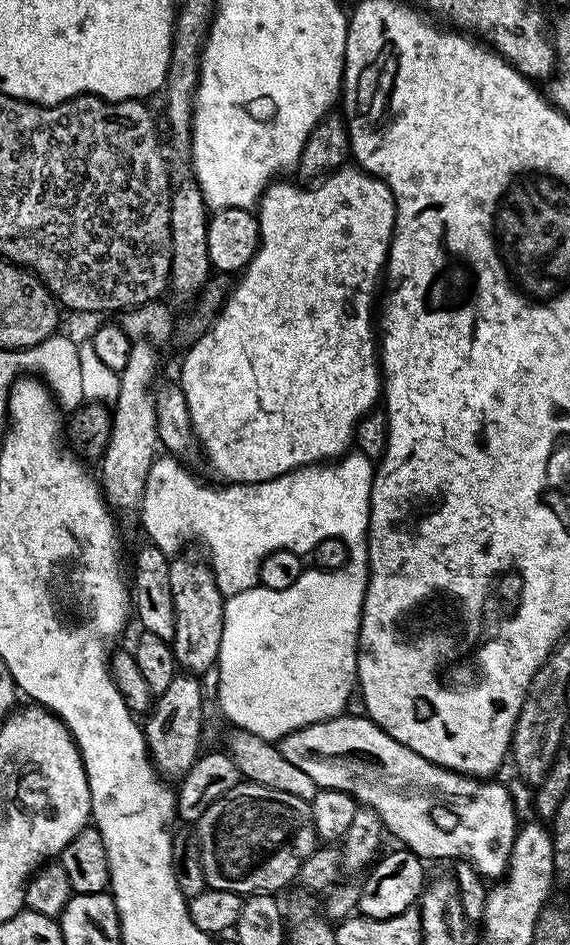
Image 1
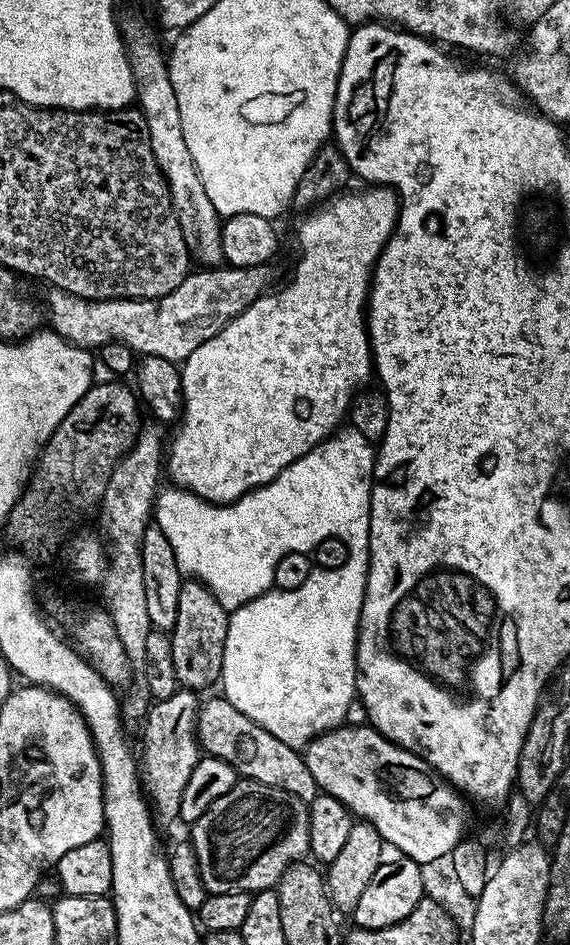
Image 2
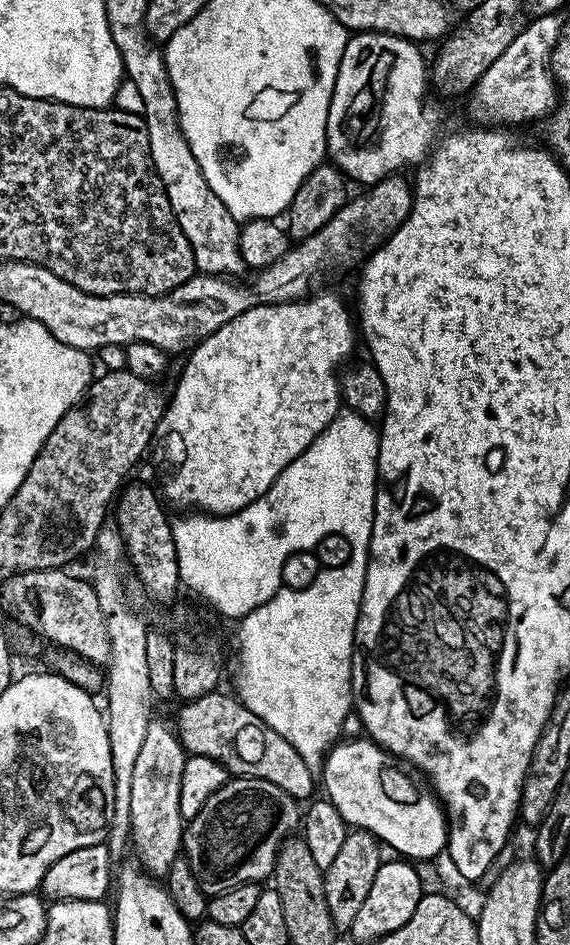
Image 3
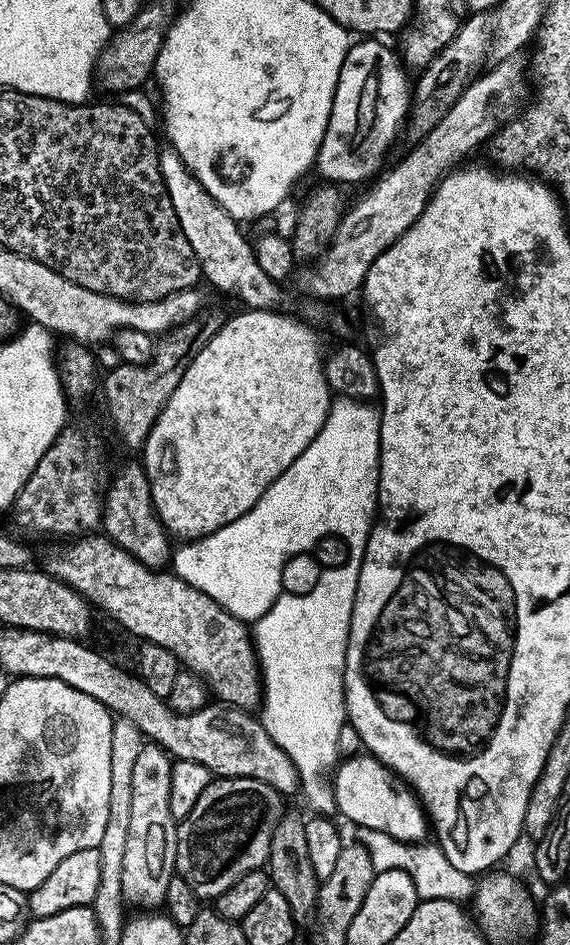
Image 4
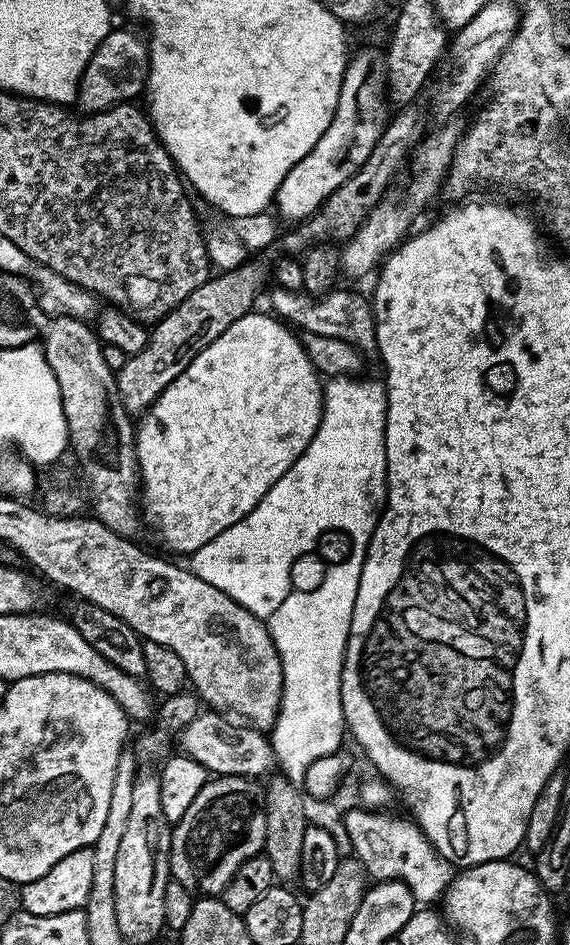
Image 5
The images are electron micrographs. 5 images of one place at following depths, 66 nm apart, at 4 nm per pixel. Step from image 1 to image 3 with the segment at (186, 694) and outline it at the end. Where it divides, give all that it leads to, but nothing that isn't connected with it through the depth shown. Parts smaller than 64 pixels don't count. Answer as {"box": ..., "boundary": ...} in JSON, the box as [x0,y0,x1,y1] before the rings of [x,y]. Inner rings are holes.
{"box":[130,718,189,878],"boundary":[[[153,718],[146,730],[146,738],[142,742],[142,751],[134,762],[134,774],[130,781],[130,822],[132,823],[130,842],[134,852],[136,848],[137,854],[140,855],[139,863],[143,871],[156,878],[163,877],[182,852],[186,821],[182,818],[182,810],[178,806],[178,794],[182,794],[182,772],[188,758],[189,753],[185,752],[184,743],[180,740],[175,727],[169,721],[167,724],[160,718]]]}

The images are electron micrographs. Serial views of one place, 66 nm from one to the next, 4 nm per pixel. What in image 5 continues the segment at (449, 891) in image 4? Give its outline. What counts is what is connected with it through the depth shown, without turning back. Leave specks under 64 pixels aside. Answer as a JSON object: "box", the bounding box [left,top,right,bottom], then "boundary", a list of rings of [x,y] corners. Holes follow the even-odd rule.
{"box":[343,806,456,905],"boundary":[[[360,806],[349,810],[343,815],[346,830],[351,842],[351,851],[357,859],[364,864],[365,871],[369,877],[376,882],[382,880],[400,880],[404,884],[410,886],[411,893],[418,904],[429,905],[439,901],[445,890],[452,884],[452,880],[456,873],[455,865],[451,864],[445,856],[437,853],[436,848],[425,838],[419,827],[406,820],[406,823],[394,816],[390,816],[388,812],[378,810],[365,809]]]}

